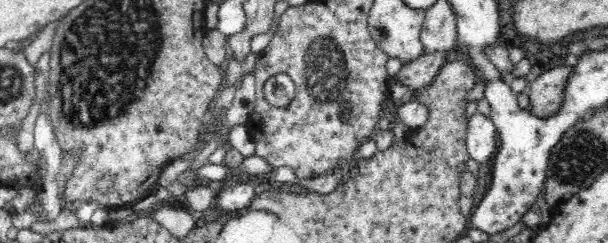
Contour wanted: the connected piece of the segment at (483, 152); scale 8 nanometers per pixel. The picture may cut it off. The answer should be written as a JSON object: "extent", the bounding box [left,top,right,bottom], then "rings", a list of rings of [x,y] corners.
{"extent":[467,112,497,165],"rings":[[[476,112],[467,122],[467,148],[469,157],[482,165],[492,160],[497,149],[496,129],[491,118]]]}

